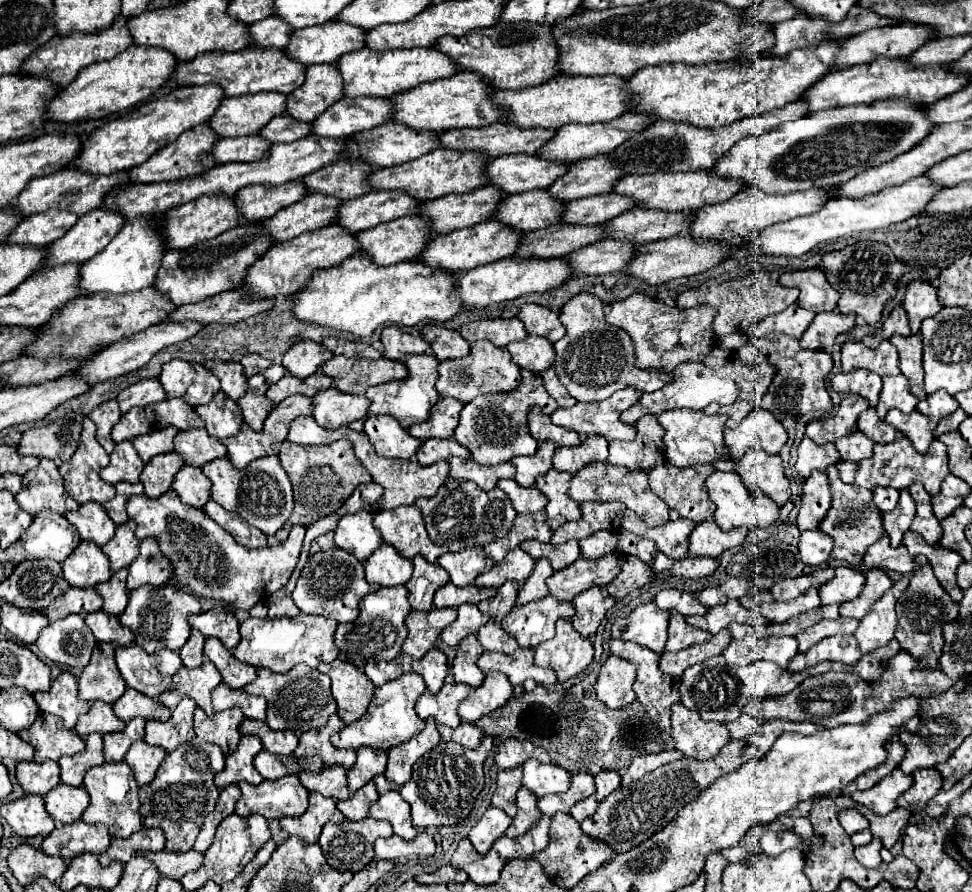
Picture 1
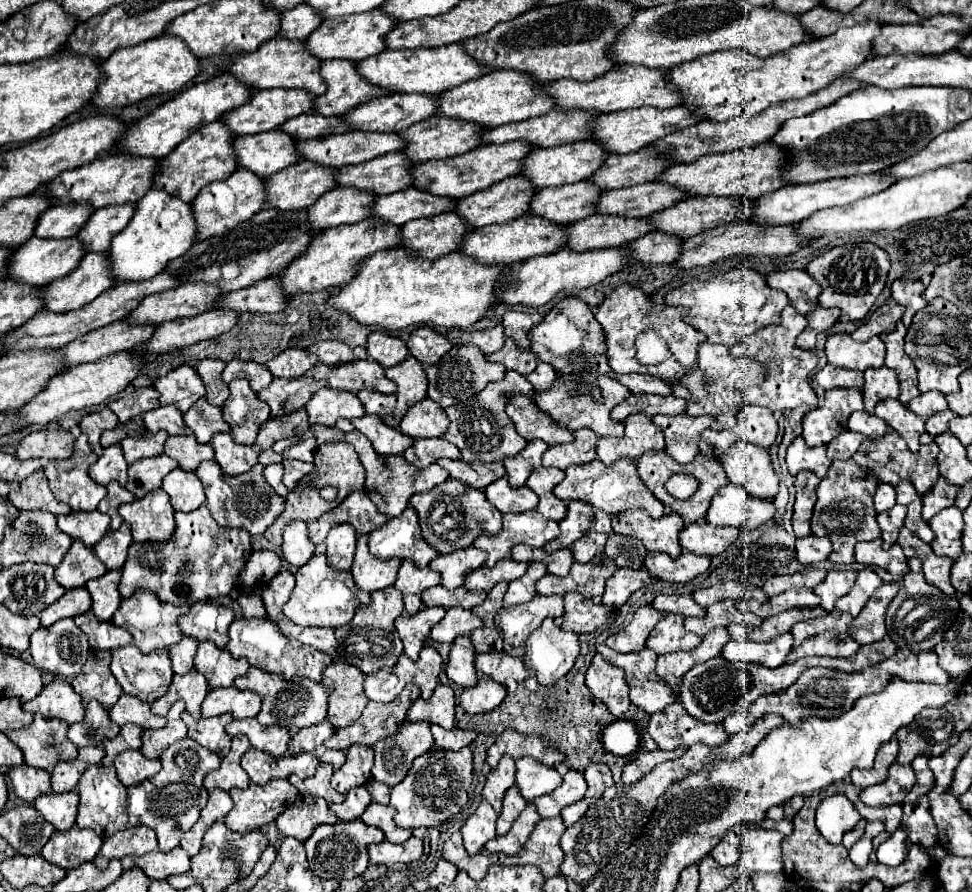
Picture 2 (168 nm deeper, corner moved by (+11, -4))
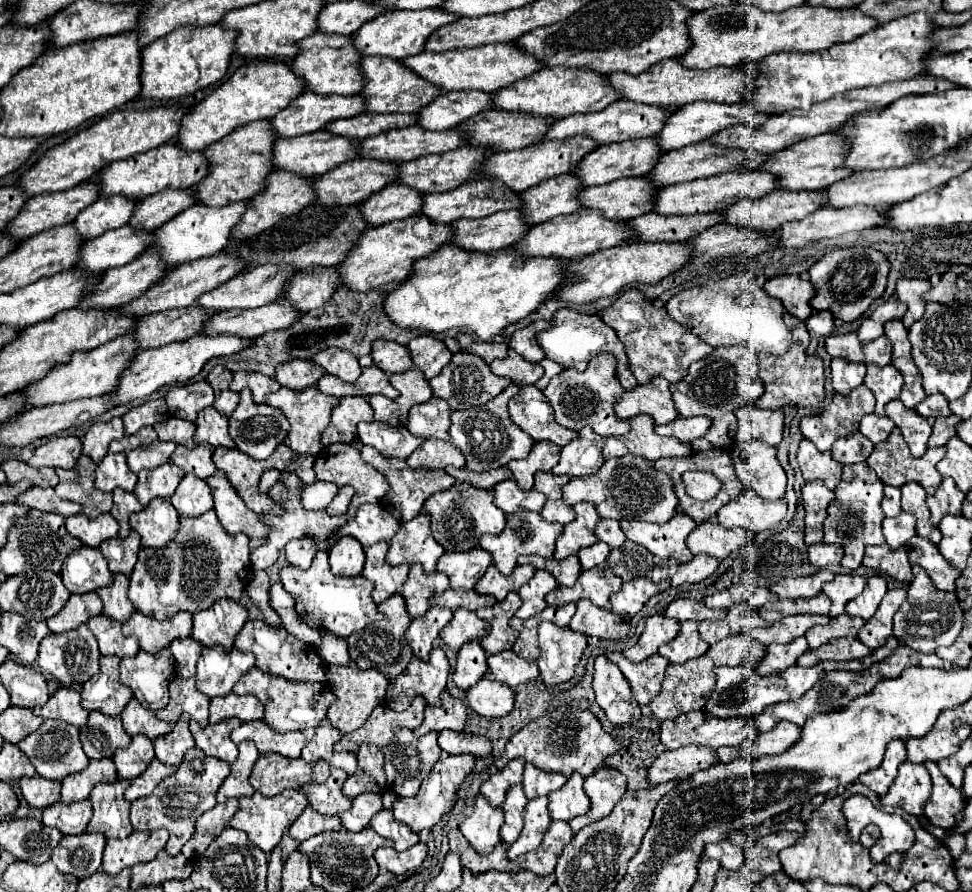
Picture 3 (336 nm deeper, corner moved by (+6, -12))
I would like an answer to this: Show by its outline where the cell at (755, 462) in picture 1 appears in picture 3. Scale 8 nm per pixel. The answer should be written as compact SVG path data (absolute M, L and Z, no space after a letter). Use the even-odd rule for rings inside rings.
M762 441L738 443L730 449L738 479L764 499L782 499L786 491L786 473L776 459L776 447Z

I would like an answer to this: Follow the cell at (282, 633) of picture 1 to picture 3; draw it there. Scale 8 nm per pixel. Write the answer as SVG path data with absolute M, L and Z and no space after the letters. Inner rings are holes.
M246 621L242 631L236 637L234 649L246 653L254 653L256 657L256 667L264 673L280 675L288 681L310 681L310 683L324 683L326 675L326 665L322 657L318 655L316 647L306 645L292 637L284 627L270 627L264 621Z

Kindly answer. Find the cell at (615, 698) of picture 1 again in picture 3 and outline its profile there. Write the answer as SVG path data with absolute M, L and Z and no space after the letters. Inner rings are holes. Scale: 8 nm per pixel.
M604 655L594 661L594 681L592 681L596 703L604 709L612 725L626 725L640 715L640 707L634 703L630 685L618 665L610 663Z

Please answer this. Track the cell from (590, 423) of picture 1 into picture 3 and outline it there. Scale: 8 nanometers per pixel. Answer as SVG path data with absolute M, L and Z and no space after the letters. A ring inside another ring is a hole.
M608 353L598 355L590 361L590 365L578 373L576 369L564 369L556 377L550 379L548 387L544 389L546 399L554 409L554 417L562 427L580 431L582 427L590 425L602 437L624 437L630 429L628 421L622 421L614 413L614 405L618 397L624 393L622 385L616 379L616 359Z

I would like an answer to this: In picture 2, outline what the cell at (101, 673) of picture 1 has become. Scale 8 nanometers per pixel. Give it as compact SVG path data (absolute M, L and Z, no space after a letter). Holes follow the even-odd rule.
M103 649L89 651L89 659L83 667L83 673L73 679L73 689L81 695L83 703L99 701L105 709L111 709L117 699L123 695L121 685L117 685L117 679L113 677L111 669L111 653Z

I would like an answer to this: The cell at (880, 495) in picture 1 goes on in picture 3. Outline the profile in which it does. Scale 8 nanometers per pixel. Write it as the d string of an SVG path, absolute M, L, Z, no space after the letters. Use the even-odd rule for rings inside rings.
M884 487L884 499L882 499L882 511L886 517L896 517L900 509L900 489L898 487Z

